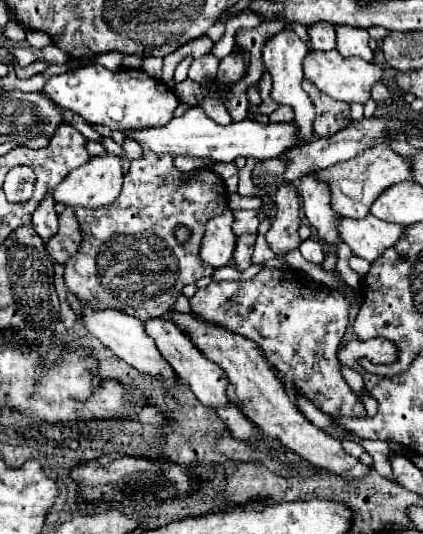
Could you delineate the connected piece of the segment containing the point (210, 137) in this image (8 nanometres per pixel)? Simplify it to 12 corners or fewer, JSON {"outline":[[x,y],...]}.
{"outline":[[195,105],[159,129],[129,133],[155,153],[279,157],[295,123],[217,125]]}

